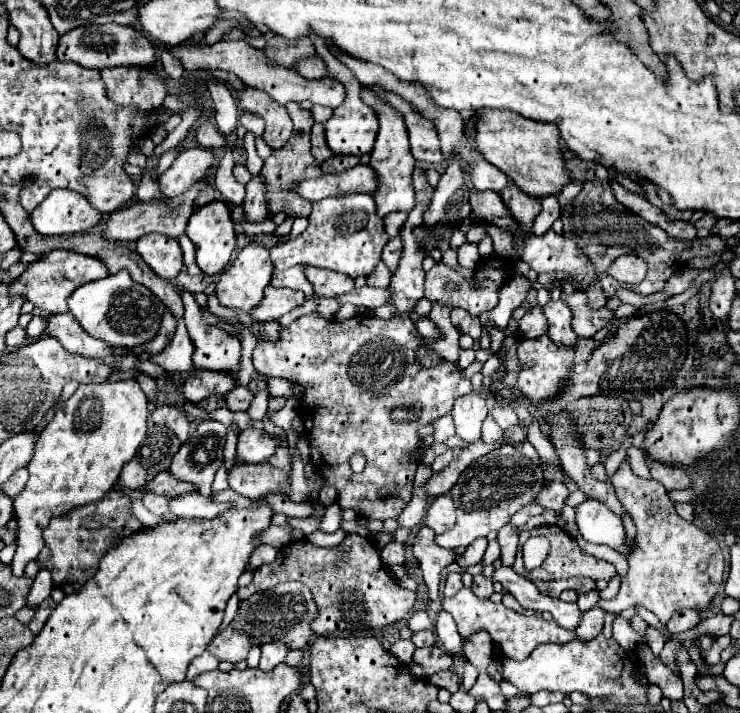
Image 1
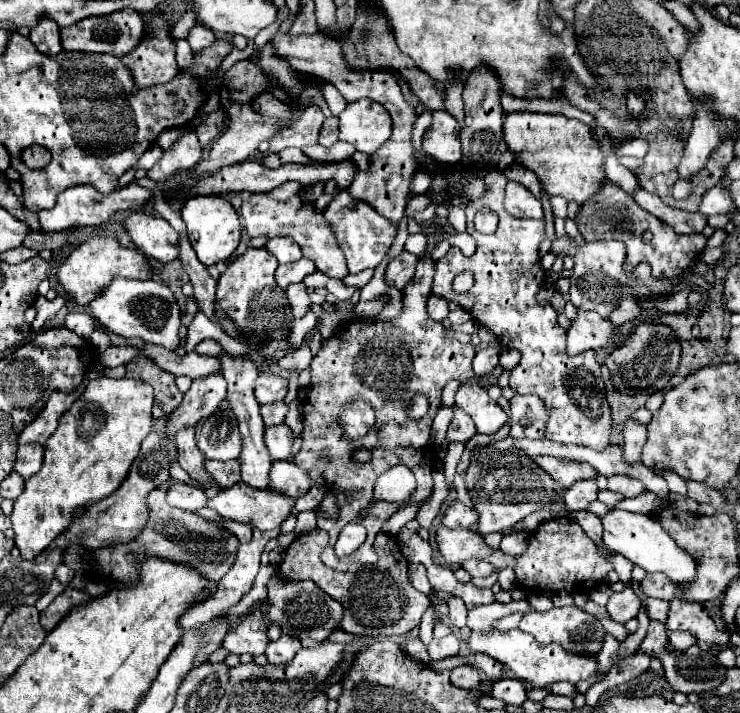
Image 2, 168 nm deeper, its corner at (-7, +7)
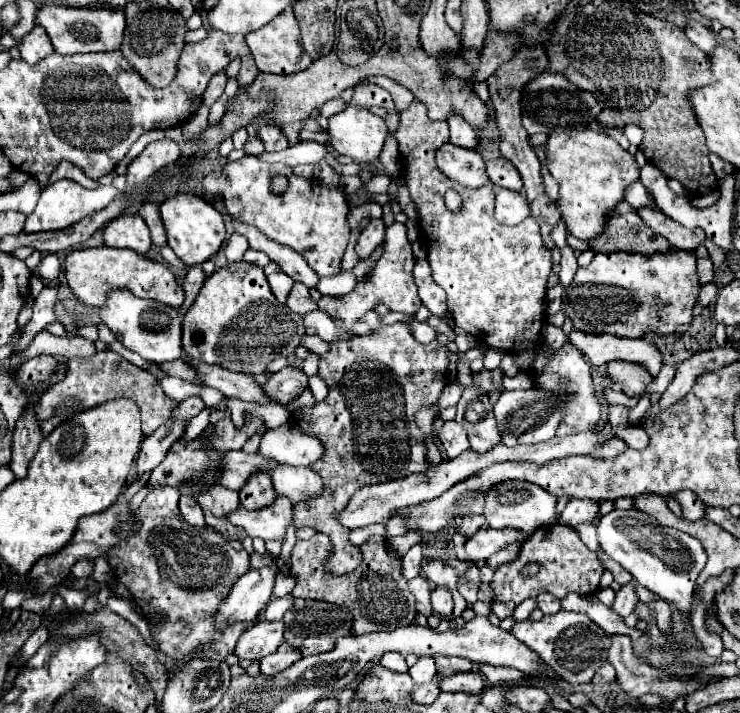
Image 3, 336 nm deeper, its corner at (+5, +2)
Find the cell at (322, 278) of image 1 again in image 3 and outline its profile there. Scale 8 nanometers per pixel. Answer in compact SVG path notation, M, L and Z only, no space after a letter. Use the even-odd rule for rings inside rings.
M244 155L238 161L226 163L220 171L206 175L204 189L224 197L232 219L252 225L268 239L300 253L318 277L332 277L340 273L342 255L348 245L348 199L342 189L328 189L320 181L296 177L288 165L270 165L252 155ZM274 175L288 177L288 189L280 195L270 191L270 179Z

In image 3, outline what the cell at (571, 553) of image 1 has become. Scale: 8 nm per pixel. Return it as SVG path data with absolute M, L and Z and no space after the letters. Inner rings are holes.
M554 523L544 529L538 529L520 549L520 555L498 567L492 579L494 587L494 601L514 601L516 605L522 603L528 597L536 597L540 593L552 593L558 599L564 599L568 593L580 593L588 595L598 589L600 577L604 573L604 567L600 565L598 557L580 541L580 537L574 533L572 527ZM532 563L540 563L540 571L536 575L524 575L522 569Z

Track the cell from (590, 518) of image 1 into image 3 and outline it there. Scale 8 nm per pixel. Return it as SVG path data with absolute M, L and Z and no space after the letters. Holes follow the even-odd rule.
M614 509L612 513L602 515L598 523L598 541L604 553L618 561L642 587L650 589L660 599L676 605L682 611L690 609L698 573L706 565L706 553L698 539L678 529L662 527L652 517L636 509Z

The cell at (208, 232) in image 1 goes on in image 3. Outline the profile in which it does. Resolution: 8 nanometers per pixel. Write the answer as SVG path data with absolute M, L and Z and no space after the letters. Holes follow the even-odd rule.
M178 193L178 195L172 195L170 199L166 199L160 205L160 215L162 215L164 227L166 227L168 245L182 259L182 263L188 265L188 267L202 265L212 255L216 255L218 249L224 243L226 227L224 227L222 213L216 211L206 199L202 199L202 197L194 195L194 193Z

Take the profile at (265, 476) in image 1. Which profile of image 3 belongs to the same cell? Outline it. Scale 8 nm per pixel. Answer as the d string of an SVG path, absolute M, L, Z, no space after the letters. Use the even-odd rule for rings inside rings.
M278 465L276 469L272 469L272 485L278 495L288 497L292 503L316 497L322 489L318 473L314 473L310 467L290 465Z

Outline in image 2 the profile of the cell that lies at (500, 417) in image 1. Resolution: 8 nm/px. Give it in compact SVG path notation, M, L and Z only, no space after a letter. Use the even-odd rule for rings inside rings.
M516 394L510 398L510 438L530 438L542 440L544 428L548 424L548 408L538 396Z

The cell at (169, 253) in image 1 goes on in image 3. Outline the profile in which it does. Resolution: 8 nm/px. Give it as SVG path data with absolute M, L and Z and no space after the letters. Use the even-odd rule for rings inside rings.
M120 215L112 219L104 227L104 243L108 247L118 247L118 249L132 249L140 255L148 255L152 249L152 239L148 225L140 215Z

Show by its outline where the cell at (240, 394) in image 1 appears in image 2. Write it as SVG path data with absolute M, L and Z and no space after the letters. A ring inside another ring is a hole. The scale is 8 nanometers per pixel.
M260 374L256 380L256 400L258 404L272 404L286 398L288 380L276 374Z

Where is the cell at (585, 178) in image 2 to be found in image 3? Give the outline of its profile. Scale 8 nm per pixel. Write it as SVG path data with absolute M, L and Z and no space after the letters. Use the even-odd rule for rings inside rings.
M592 129L554 131L546 143L546 167L560 185L556 207L568 233L588 241L602 233L604 213L620 203L624 189L638 179L638 165L634 157L624 151L612 137Z

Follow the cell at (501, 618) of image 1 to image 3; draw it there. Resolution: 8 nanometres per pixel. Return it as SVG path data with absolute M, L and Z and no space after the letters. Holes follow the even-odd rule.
M564 609L554 615L544 615L540 621L516 621L512 625L512 635L536 651L556 675L570 683L590 683L594 673L606 661L606 651L610 647L606 633L594 621L582 613L570 613Z

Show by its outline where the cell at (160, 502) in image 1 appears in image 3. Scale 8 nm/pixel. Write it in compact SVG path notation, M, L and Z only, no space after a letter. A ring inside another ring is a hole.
M184 493L184 495L180 497L178 507L180 507L182 519L188 521L190 525L198 525L198 527L206 525L206 523L204 523L204 513L202 513L200 505L196 505L196 501L194 501L192 495L186 495L186 493Z

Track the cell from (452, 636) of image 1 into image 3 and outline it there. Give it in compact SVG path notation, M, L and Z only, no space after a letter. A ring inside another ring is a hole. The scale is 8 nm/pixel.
M434 587L432 591L432 607L436 611L438 617L446 617L448 621L454 621L454 615L452 615L452 595L448 593L448 589L444 587Z

